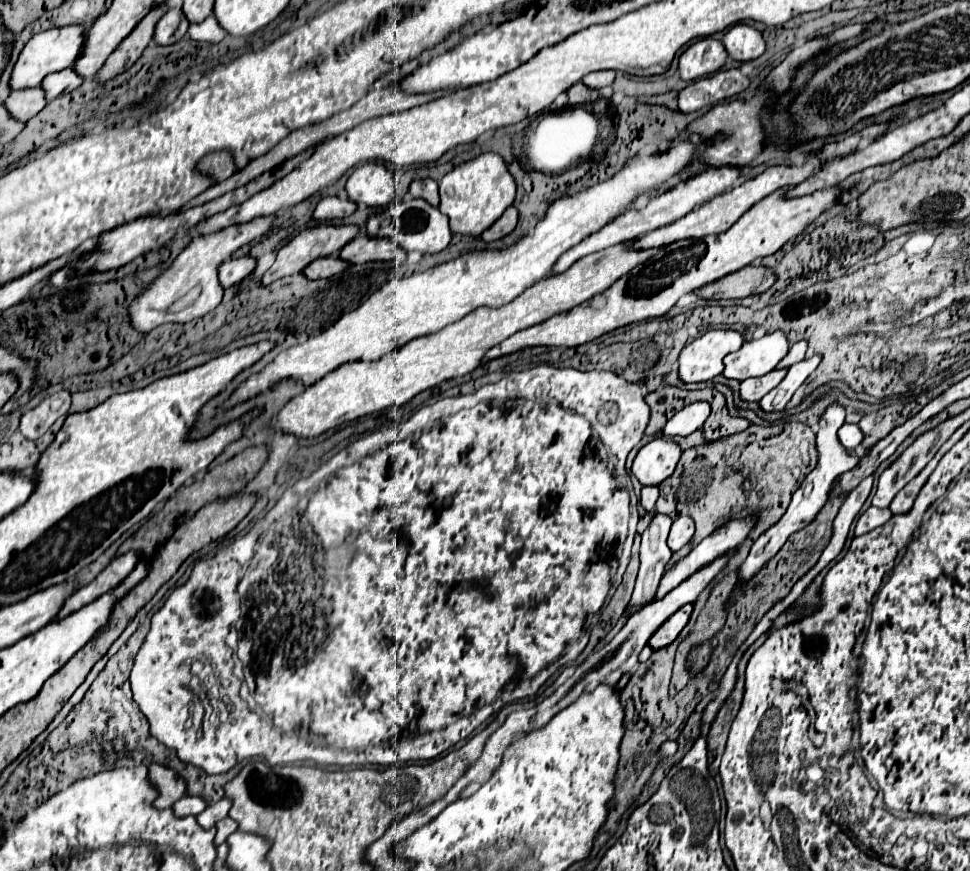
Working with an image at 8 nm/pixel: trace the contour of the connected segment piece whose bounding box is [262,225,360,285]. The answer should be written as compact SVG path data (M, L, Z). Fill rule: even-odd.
M318 225L318 227L310 227L310 229L304 229L300 231L292 241L288 241L276 255L276 261L274 265L262 275L262 285L270 285L274 283L276 279L282 279L282 277L288 277L288 275L294 275L294 273L300 273L308 263L320 259L320 257L330 257L330 255L338 255L340 249L352 241L356 237L360 229L356 225Z

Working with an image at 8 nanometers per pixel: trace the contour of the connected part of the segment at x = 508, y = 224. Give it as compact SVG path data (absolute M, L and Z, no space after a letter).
M514 207L506 209L506 213L494 221L494 225L490 225L490 229L486 229L486 233L480 235L482 241L496 241L496 239L502 239L504 235L508 235L514 227L516 227L516 221L518 221L518 213Z

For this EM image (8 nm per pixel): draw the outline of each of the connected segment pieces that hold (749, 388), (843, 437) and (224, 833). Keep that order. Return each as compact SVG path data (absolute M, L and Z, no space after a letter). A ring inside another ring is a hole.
M774 369L766 377L752 377L740 383L740 397L744 401L760 401L768 391L772 391L784 377L788 369Z
M844 423L844 425L838 429L838 439L840 439L840 443L842 443L846 449L858 447L860 441L862 441L862 437L864 437L864 435L862 435L860 427L854 425L854 423Z
M226 817L226 819L218 821L218 823L216 823L216 837L214 837L214 845L224 843L224 841L226 841L226 837L228 837L230 833L234 833L236 829L238 829L238 823L236 823L236 821L232 821L230 817Z

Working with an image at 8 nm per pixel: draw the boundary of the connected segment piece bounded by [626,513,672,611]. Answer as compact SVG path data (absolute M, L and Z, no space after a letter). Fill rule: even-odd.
M656 513L654 519L650 521L648 529L642 533L640 573L638 573L634 593L632 593L632 599L626 607L626 611L654 599L654 593L658 591L660 579L664 575L664 567L672 557L672 551L666 543L668 533L670 533L670 525L672 525L670 517Z

